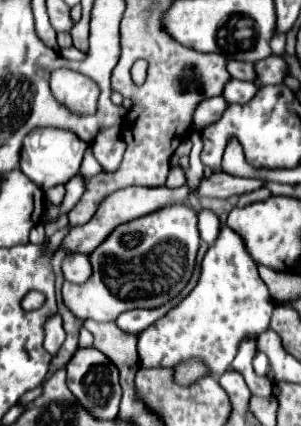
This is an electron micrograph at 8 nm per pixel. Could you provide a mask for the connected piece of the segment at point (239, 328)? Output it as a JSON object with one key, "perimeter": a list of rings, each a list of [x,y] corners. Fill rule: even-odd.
{"perimeter":[[[222,226],[218,240],[208,248],[202,260],[202,274],[196,288],[176,308],[156,320],[156,324],[138,334],[140,366],[176,366],[180,360],[196,356],[204,360],[212,376],[218,378],[230,370],[238,342],[244,336],[254,336],[268,328],[272,310],[274,300],[258,276],[244,242],[236,232]]]}

